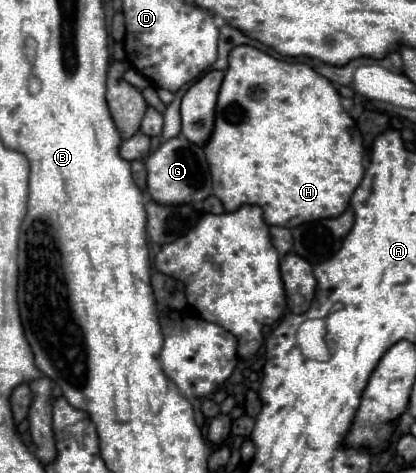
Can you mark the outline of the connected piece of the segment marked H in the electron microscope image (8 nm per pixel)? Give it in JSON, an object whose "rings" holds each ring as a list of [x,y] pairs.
{"rings":[[[236,46],[230,52],[230,66],[226,70],[220,96],[218,96],[218,106],[216,106],[216,126],[212,132],[212,138],[204,146],[206,158],[210,160],[210,172],[212,172],[212,182],[214,182],[214,194],[222,200],[224,208],[228,212],[236,212],[244,204],[256,204],[264,210],[264,220],[270,226],[284,226],[284,228],[296,228],[300,224],[312,222],[312,220],[322,220],[322,218],[336,218],[340,216],[350,202],[352,192],[360,184],[364,176],[364,146],[362,146],[362,134],[356,128],[356,122],[348,116],[348,112],[342,108],[340,94],[332,86],[332,82],[318,72],[314,72],[308,64],[301,62],[288,62],[272,58],[272,56],[254,46]]]}

